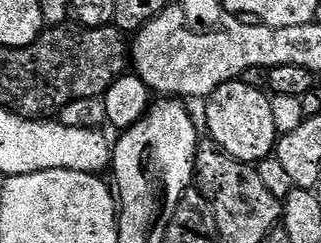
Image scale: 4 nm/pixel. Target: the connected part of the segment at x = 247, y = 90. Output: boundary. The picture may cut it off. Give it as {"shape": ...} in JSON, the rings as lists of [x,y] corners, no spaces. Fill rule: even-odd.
{"shape":[[[238,78],[216,88],[204,104],[205,128],[210,136],[208,139],[222,152],[239,162],[254,166],[274,155],[279,137],[275,130],[275,117],[271,111],[268,91],[247,86],[247,82]]]}

